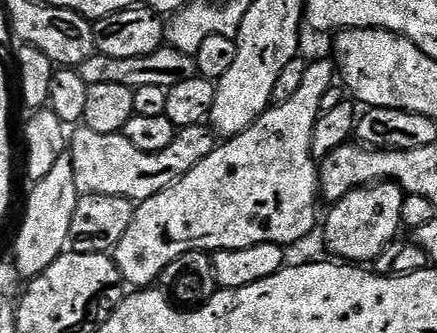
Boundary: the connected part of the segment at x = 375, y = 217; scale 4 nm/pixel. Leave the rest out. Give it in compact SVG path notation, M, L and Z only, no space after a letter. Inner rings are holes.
M379 181L377 185L363 185L361 189L353 189L351 193L348 195L344 195L344 199L340 199L339 201L333 202L329 206L330 214L325 214L324 217L324 225L326 221L326 245L331 249L333 256L337 258L339 262L342 263L372 263L378 258L380 255L380 251L384 251L384 247L388 247L392 242L396 240L399 236L398 229L401 230L403 228L402 223L402 212L404 211L404 199L407 194L403 193L400 186L395 185L393 181Z

